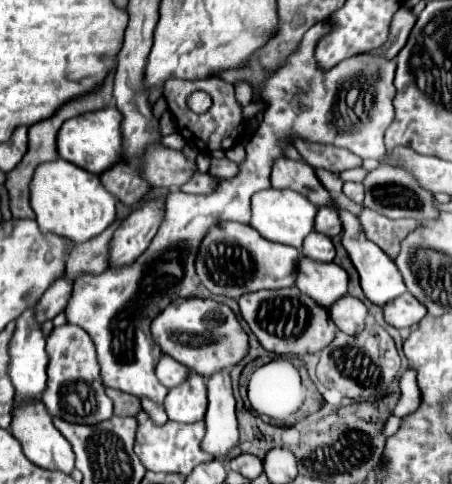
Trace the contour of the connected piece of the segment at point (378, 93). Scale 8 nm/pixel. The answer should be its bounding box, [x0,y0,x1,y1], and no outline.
[64,20,396,404]

